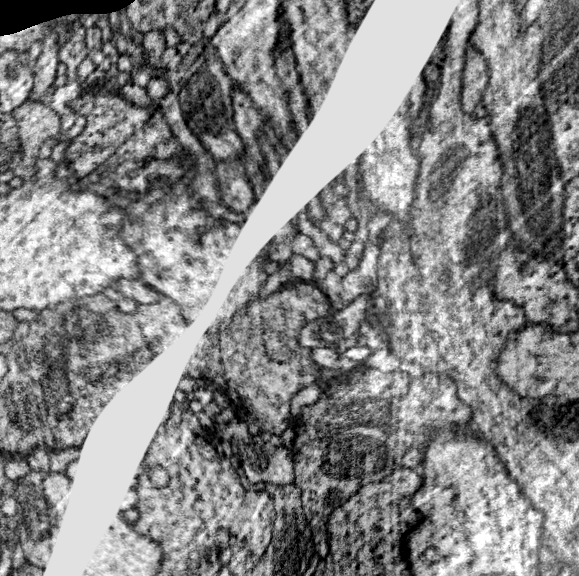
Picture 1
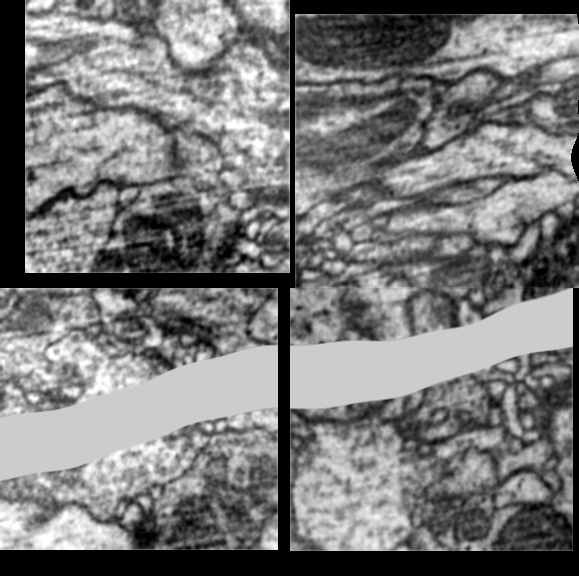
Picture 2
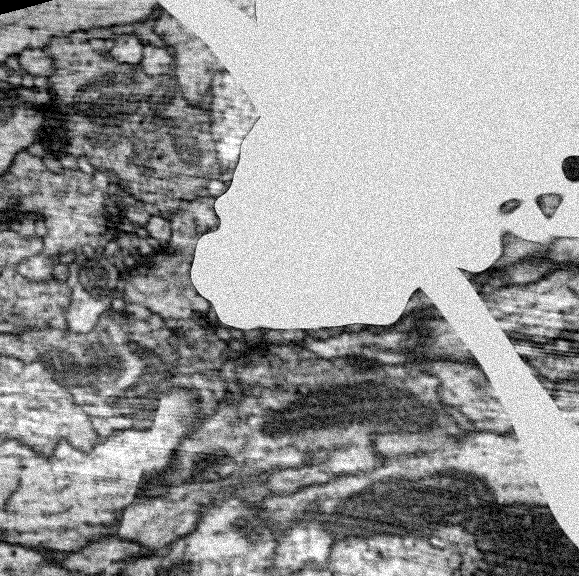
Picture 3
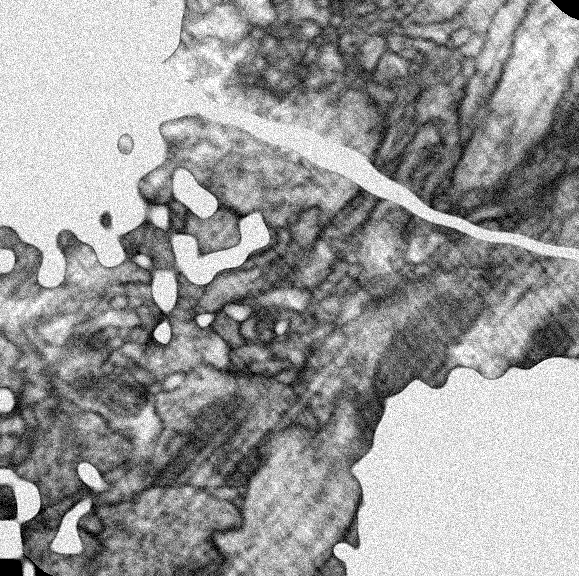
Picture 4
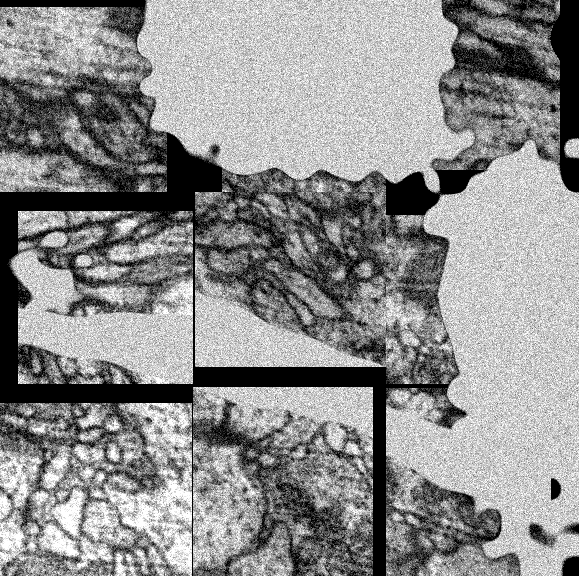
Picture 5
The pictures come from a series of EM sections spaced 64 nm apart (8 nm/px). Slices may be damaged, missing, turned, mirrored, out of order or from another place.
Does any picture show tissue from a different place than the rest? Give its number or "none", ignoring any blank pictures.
none

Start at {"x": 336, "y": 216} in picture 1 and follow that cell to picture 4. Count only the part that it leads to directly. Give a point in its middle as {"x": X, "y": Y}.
{"x": 345, "y": 250}

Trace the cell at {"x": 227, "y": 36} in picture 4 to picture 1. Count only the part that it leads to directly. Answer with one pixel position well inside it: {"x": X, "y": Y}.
{"x": 37, "y": 125}

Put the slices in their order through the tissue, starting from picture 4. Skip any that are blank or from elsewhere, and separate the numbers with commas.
4, 5, 3, 2, 1

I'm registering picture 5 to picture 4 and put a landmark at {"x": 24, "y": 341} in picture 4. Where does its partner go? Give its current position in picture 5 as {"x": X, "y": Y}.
{"x": 411, "y": 514}

